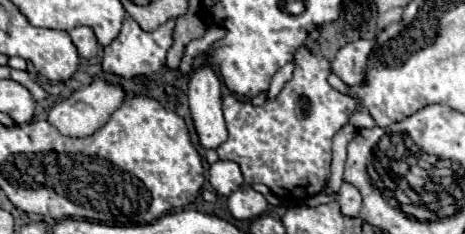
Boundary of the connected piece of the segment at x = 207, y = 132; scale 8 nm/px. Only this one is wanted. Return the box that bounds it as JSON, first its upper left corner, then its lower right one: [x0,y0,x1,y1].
[189,65,229,149]

